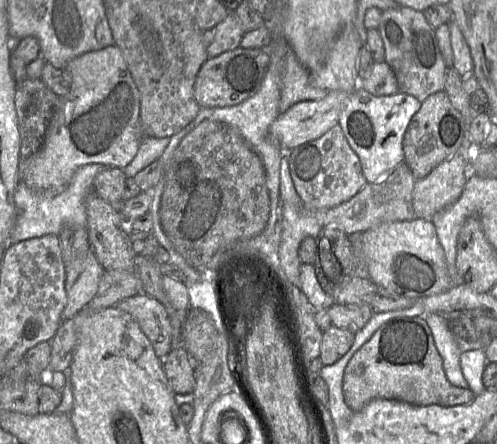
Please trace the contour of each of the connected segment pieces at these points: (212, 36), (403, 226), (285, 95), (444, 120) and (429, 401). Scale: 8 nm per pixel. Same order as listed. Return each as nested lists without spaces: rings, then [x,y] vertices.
[[[234,12],[215,27],[203,31],[203,42],[209,58],[240,47],[244,31]]]
[[[414,218],[407,221],[384,222],[362,234],[362,250],[369,277],[379,288],[411,299],[419,299],[448,291],[454,286],[446,263],[444,250],[438,240],[434,224],[430,220]]]
[[[284,49],[284,72],[279,101],[279,112],[287,111],[302,101],[324,98],[329,92],[310,82],[309,72],[297,59],[292,49]]]
[[[444,91],[431,94],[413,115],[403,137],[404,163],[416,179],[426,177],[436,166],[454,155],[463,145],[467,128],[461,113]]]
[[[422,316],[398,317],[380,326],[347,364],[343,375],[343,395],[345,403],[353,412],[359,412],[376,398],[395,399],[413,405],[440,406],[469,404],[475,398],[470,388],[456,387],[448,381],[442,357]]]

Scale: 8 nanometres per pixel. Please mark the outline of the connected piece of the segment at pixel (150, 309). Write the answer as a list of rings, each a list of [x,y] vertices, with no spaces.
[[[141,293],[122,300],[117,307],[136,320],[157,357],[165,358],[171,350],[172,327],[164,306],[153,297]]]

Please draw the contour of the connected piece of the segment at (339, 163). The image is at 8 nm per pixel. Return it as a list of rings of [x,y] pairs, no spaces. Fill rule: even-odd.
[[[339,125],[321,137],[286,152],[293,185],[303,204],[310,209],[329,209],[348,201],[367,183],[357,154]]]

